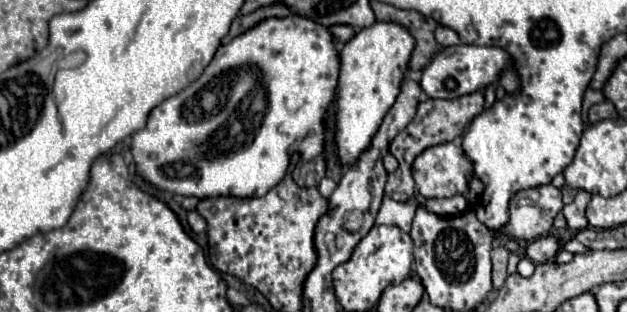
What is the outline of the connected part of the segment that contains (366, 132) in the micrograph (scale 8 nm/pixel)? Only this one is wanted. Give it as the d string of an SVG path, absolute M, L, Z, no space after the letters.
M376 21L368 29L360 29L340 51L340 83L338 83L338 117L336 143L344 165L358 159L370 145L372 135L380 127L386 111L400 93L400 83L408 73L408 61L416 47L416 39L400 23Z

